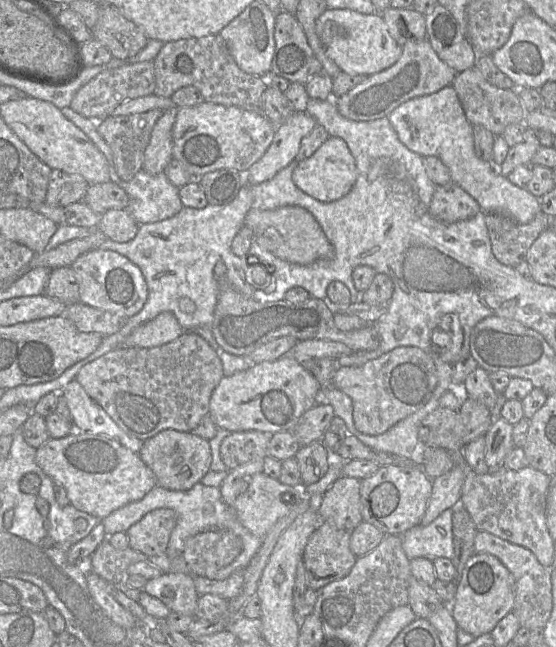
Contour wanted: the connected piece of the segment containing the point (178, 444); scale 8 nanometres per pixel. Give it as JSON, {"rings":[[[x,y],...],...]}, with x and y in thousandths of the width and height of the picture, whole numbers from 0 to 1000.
{"rings":[[[299,663],[259,682],[248,700],[273,726],[282,750],[304,757],[340,757],[378,728],[381,699],[376,680],[347,668]]]}

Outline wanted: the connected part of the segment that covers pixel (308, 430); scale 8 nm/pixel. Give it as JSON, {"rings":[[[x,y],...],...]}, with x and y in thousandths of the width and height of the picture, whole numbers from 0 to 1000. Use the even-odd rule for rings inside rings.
{"rings":[[[590,623],[568,624],[550,635],[527,665],[541,689],[579,682],[601,645],[601,631]]]}

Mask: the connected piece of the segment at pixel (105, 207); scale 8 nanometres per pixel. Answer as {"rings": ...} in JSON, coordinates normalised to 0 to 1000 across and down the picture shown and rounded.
{"rings":[[[198,280],[162,286],[149,311],[174,329],[185,331],[198,323],[227,323],[232,303],[218,287]]]}

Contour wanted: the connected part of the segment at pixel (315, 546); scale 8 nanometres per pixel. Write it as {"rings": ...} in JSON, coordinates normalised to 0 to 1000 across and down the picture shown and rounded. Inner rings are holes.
{"rings":[[[576,805],[545,853],[552,907],[570,913],[622,892],[642,862],[629,849],[629,822]]]}

